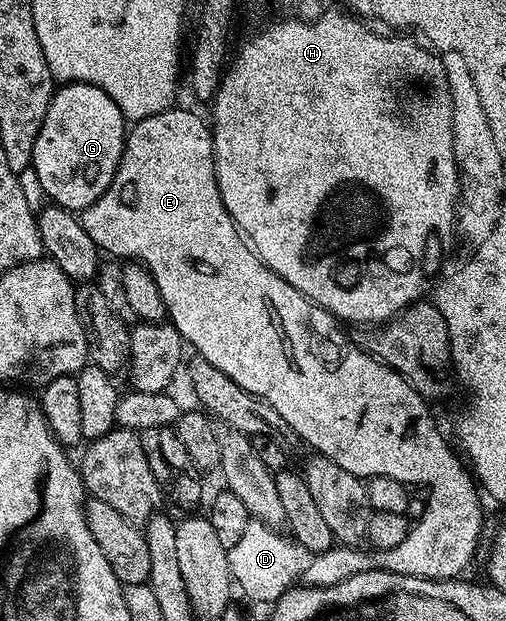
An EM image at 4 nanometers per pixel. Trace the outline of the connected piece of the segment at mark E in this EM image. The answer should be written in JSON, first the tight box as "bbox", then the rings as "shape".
{"bbox":[79,108,482,580],"shape":[[[170,108],[155,116],[138,117],[128,127],[118,170],[115,172],[110,186],[94,203],[80,211],[79,217],[83,228],[87,228],[87,236],[91,236],[91,240],[95,240],[98,251],[117,260],[132,260],[134,263],[144,266],[155,280],[155,284],[159,288],[159,296],[163,296],[168,321],[181,334],[183,342],[190,347],[193,345],[198,350],[196,353],[200,357],[207,359],[215,368],[219,368],[219,372],[223,372],[223,376],[229,376],[235,384],[239,384],[239,388],[243,388],[254,398],[262,398],[264,402],[271,404],[271,408],[275,408],[275,412],[279,412],[279,416],[283,416],[283,420],[287,420],[290,431],[294,435],[298,434],[310,446],[310,451],[322,454],[327,460],[339,464],[339,468],[347,468],[347,472],[351,472],[356,478],[362,480],[368,480],[375,476],[391,476],[391,480],[399,480],[410,488],[426,486],[429,489],[429,494],[427,493],[425,498],[424,512],[406,529],[404,540],[395,544],[395,548],[368,552],[369,554],[347,552],[341,558],[329,558],[329,566],[366,566],[369,570],[386,570],[399,576],[415,576],[423,580],[443,580],[464,575],[461,573],[468,568],[469,561],[472,560],[473,553],[477,550],[477,541],[481,538],[482,495],[479,493],[478,483],[475,481],[470,467],[463,461],[462,455],[456,449],[453,451],[449,447],[448,440],[441,435],[441,430],[437,427],[432,412],[429,411],[430,403],[422,398],[421,394],[403,375],[392,370],[381,359],[374,358],[368,349],[361,347],[360,350],[345,335],[346,327],[338,319],[334,318],[332,314],[328,314],[323,307],[314,304],[307,296],[303,296],[303,292],[291,288],[291,284],[287,284],[287,280],[283,280],[275,272],[271,272],[271,268],[264,266],[260,258],[254,254],[253,247],[249,245],[237,225],[231,220],[227,208],[223,208],[223,196],[219,196],[219,184],[213,163],[213,131],[210,123],[206,119],[204,122],[193,110],[177,109]]]}

